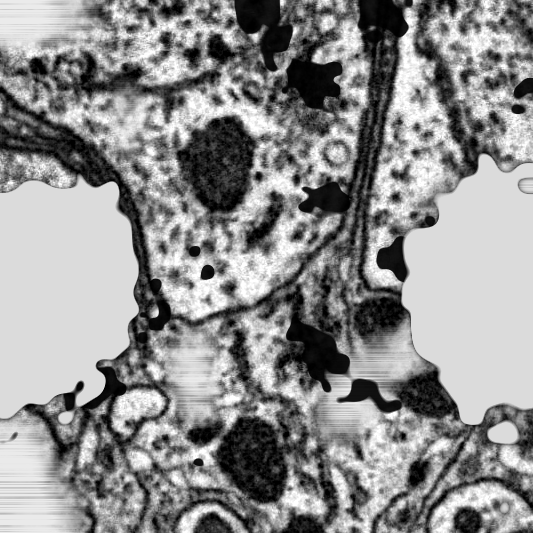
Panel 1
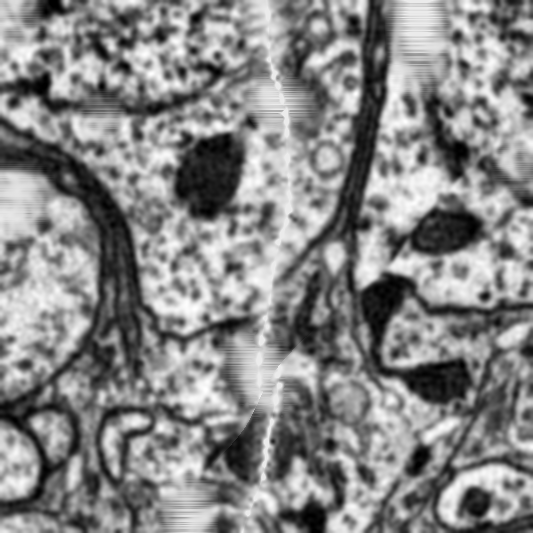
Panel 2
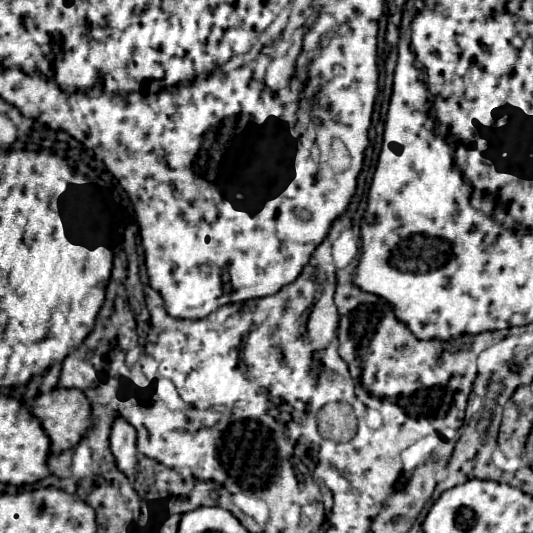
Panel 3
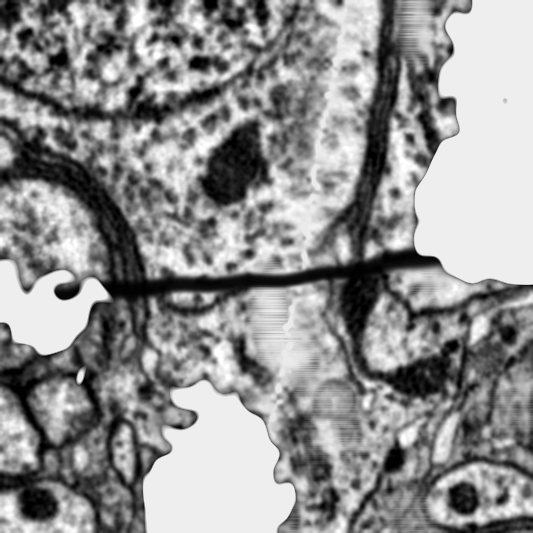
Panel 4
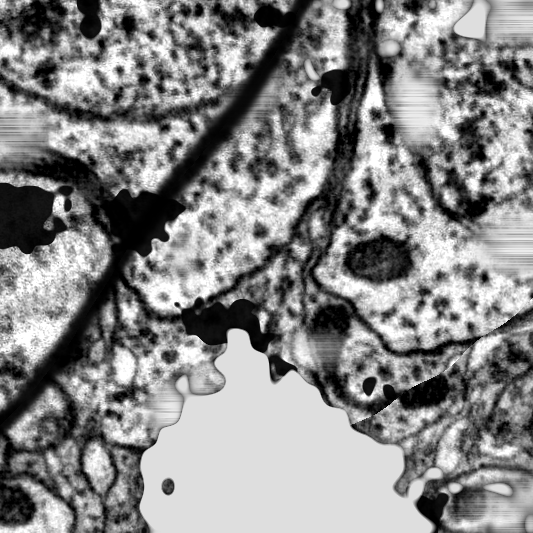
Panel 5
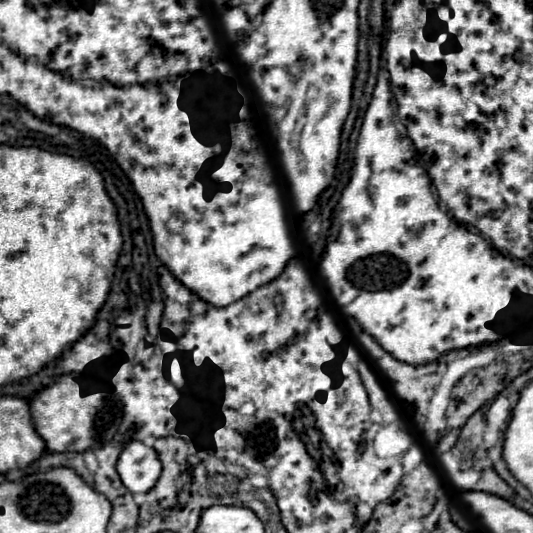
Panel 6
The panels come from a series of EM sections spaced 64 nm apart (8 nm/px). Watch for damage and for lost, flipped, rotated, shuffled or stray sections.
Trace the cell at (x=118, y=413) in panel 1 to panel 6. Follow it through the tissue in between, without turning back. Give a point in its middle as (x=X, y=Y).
(x=139, y=468)

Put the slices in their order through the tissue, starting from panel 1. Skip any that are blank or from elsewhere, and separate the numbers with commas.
1, 2, 3, 4, 5, 6

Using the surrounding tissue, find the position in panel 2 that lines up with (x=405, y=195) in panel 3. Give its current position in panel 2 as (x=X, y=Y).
(x=396, y=198)

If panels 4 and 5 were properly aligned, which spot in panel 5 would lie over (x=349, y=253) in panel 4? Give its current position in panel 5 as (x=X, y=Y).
(x=321, y=240)

